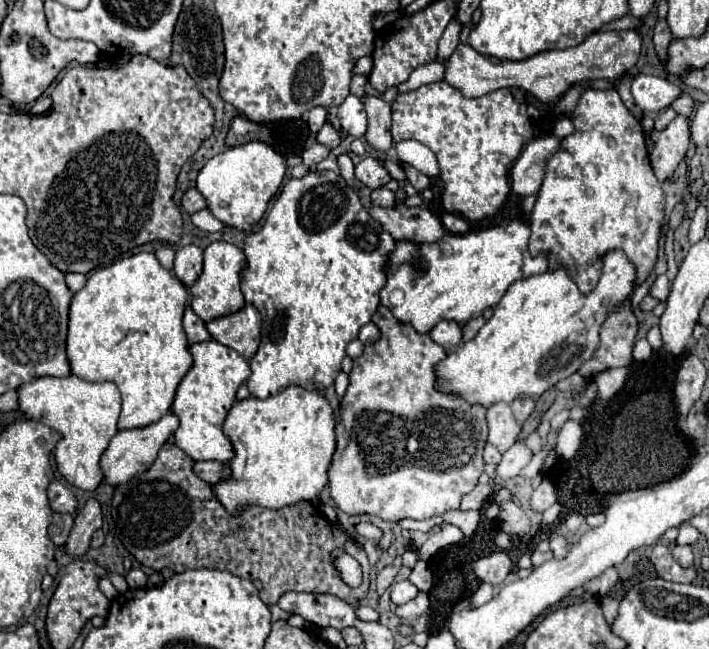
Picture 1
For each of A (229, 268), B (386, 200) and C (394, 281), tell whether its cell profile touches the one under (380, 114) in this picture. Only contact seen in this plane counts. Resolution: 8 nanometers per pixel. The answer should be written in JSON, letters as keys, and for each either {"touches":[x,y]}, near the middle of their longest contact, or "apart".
{"A":"apart","B":"apart","C":"apart"}

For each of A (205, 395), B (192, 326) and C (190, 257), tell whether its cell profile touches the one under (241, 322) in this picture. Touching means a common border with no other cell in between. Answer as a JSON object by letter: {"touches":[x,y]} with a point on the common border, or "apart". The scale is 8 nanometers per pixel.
{"A":{"touches":[231,348]},"B":{"touches":[207,330]},"C":"apart"}

